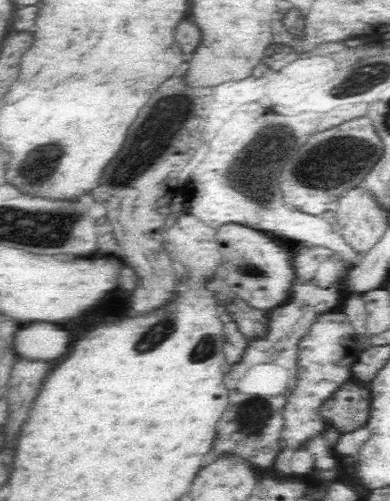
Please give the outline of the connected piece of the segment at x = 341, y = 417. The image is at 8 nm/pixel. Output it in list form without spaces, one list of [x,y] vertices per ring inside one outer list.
[[[351,382],[335,392],[325,404],[325,415],[329,431],[334,435],[348,433],[366,424],[370,406],[370,391]]]

